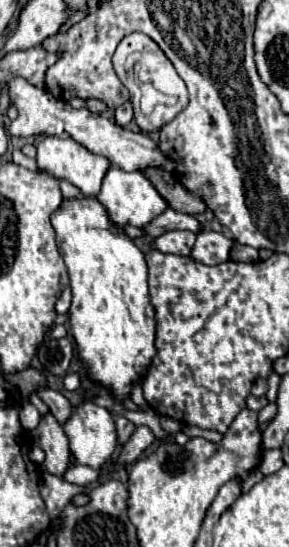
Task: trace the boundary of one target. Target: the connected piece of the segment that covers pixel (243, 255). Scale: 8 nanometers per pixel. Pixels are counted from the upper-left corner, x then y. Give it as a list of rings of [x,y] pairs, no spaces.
[[[235,243],[229,259],[233,259],[233,261],[243,261],[243,263],[253,263],[253,261],[259,259],[259,253],[257,253],[257,249],[253,249],[253,247],[249,247],[249,245],[239,245],[239,243]]]

